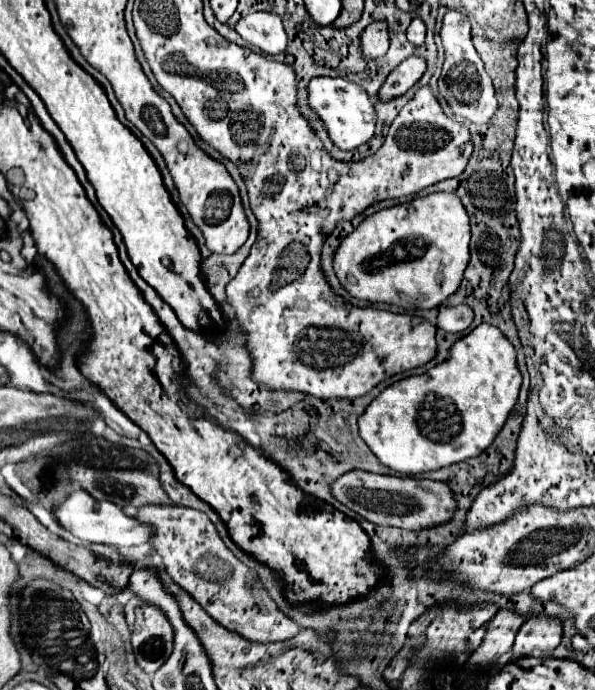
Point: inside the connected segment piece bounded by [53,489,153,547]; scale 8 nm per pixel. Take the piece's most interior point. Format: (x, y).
(105, 523)

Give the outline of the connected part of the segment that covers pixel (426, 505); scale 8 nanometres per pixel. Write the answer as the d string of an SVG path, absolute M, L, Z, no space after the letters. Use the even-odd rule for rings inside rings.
M355 469L341 475L331 485L331 491L337 501L341 501L357 515L381 527L401 527L409 531L431 529L451 521L457 511L457 501L449 485L431 479L419 481L413 477L389 477Z

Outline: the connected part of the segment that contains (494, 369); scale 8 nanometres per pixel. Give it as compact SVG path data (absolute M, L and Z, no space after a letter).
M481 323L451 347L451 357L445 363L433 367L425 375L401 379L373 399L367 411L359 417L359 431L385 467L403 475L437 471L469 457L477 457L493 443L519 397L519 387L521 371L517 367L515 347L497 327Z

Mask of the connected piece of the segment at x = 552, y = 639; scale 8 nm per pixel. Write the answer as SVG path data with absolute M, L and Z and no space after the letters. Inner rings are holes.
M537 615L523 623L523 627L517 633L515 645L513 645L513 659L535 655L545 657L551 655L553 649L561 643L563 637L563 621L557 617Z

